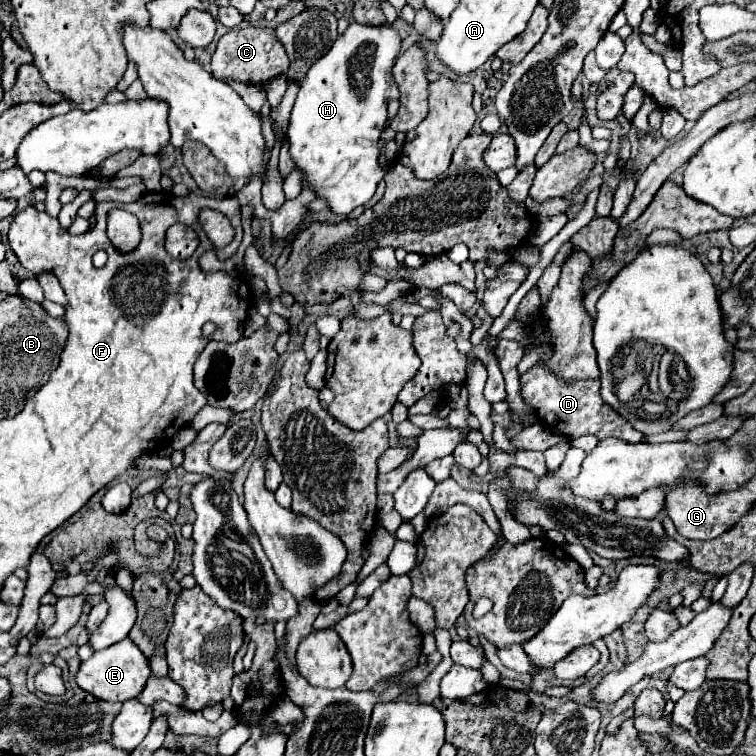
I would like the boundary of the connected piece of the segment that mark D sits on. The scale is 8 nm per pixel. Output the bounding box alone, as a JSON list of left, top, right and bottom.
[521,367,643,443]

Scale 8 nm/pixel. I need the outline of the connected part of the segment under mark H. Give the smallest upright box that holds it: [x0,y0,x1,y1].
[287,21,401,217]

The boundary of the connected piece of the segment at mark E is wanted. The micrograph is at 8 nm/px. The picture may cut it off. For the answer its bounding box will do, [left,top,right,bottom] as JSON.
[77,637,151,701]

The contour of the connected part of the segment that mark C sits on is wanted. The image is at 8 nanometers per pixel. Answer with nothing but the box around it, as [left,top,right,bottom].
[211,27,289,87]

